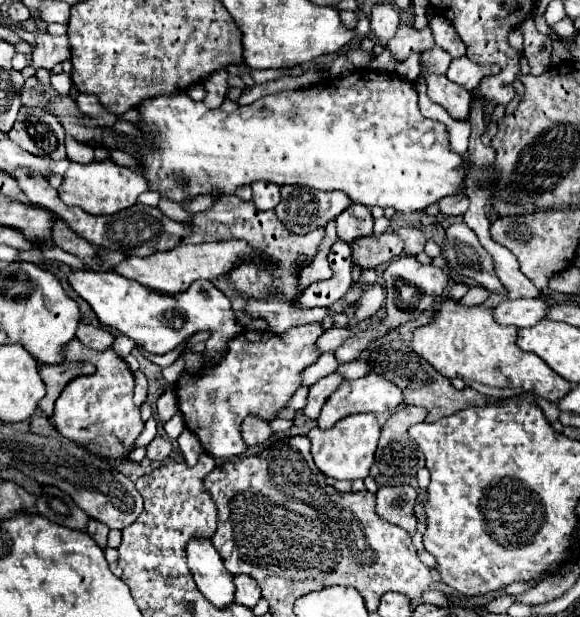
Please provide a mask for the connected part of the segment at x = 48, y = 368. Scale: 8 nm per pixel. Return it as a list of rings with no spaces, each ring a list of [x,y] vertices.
[[[61,362],[61,364],[41,364],[39,366],[39,374],[41,380],[45,384],[47,394],[39,400],[37,408],[45,414],[51,416],[53,414],[53,404],[59,398],[61,390],[67,386],[67,382],[71,382],[73,378],[81,376],[81,374],[93,374],[95,366],[87,364],[87,362]]]

